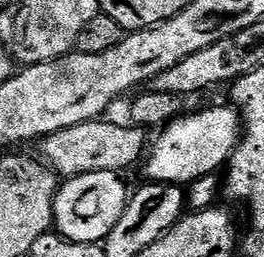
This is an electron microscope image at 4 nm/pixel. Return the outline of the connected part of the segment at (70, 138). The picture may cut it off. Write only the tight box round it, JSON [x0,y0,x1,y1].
[39,120,148,180]

